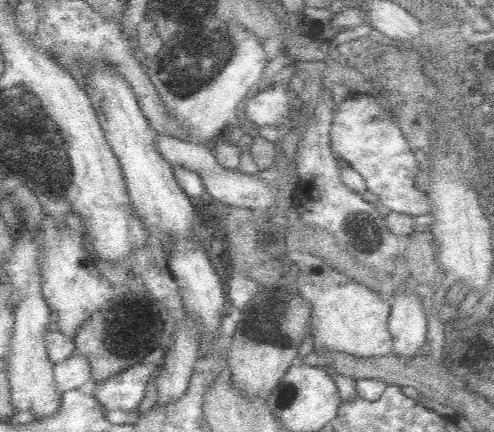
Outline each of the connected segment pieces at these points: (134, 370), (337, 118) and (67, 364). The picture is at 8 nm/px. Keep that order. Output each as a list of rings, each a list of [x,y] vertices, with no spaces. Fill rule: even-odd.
[[[152,350],[144,362],[134,364],[132,368],[108,378],[102,384],[96,384],[96,400],[104,406],[104,410],[142,410],[142,400],[146,394],[146,388],[150,384],[150,376],[158,374],[158,370],[164,364],[164,352]]]
[[[354,90],[350,92],[350,98],[346,96],[342,104],[336,104],[334,110],[334,124],[332,124],[332,138],[330,138],[330,148],[332,152],[336,152],[336,156],[342,156],[342,160],[346,164],[350,164],[350,168],[354,172],[360,174],[360,178],[366,182],[366,188],[370,194],[374,194],[374,198],[378,200],[378,204],[386,206],[390,212],[400,212],[400,214],[410,214],[410,216],[428,216],[430,214],[430,200],[428,200],[428,194],[422,192],[418,188],[418,182],[416,182],[416,174],[420,172],[418,168],[418,162],[416,158],[412,156],[412,150],[410,146],[406,144],[398,124],[390,118],[388,112],[384,112],[378,102],[374,100],[376,96],[372,94],[370,96],[362,96],[362,94],[356,94]]]
[[[74,350],[66,360],[54,366],[54,380],[56,380],[56,390],[62,398],[62,394],[78,390],[80,386],[92,380],[90,362],[80,352]]]

